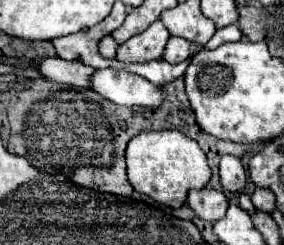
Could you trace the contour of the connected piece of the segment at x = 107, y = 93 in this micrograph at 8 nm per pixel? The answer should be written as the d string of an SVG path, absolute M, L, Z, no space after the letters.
M114 67L94 71L94 75L90 75L90 89L112 103L128 107L158 107L162 103L162 93L158 85L152 85L140 75L118 71Z

